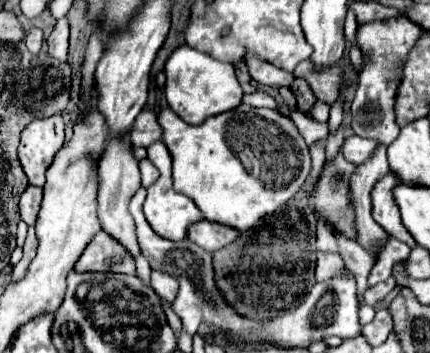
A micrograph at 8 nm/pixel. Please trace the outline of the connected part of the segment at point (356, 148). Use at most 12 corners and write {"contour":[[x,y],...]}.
{"contour":[[350,136],[342,144],[344,158],[362,164],[374,154],[374,140]]}

